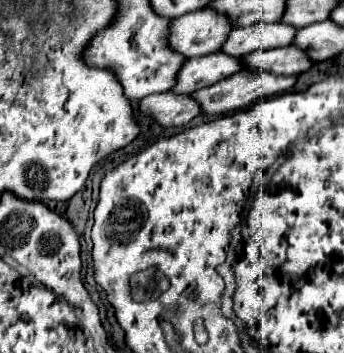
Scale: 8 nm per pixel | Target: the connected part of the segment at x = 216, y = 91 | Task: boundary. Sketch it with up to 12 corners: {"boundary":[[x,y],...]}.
{"boundary":[[239,71],[199,89],[203,113],[223,115],[289,91],[295,77]]}

